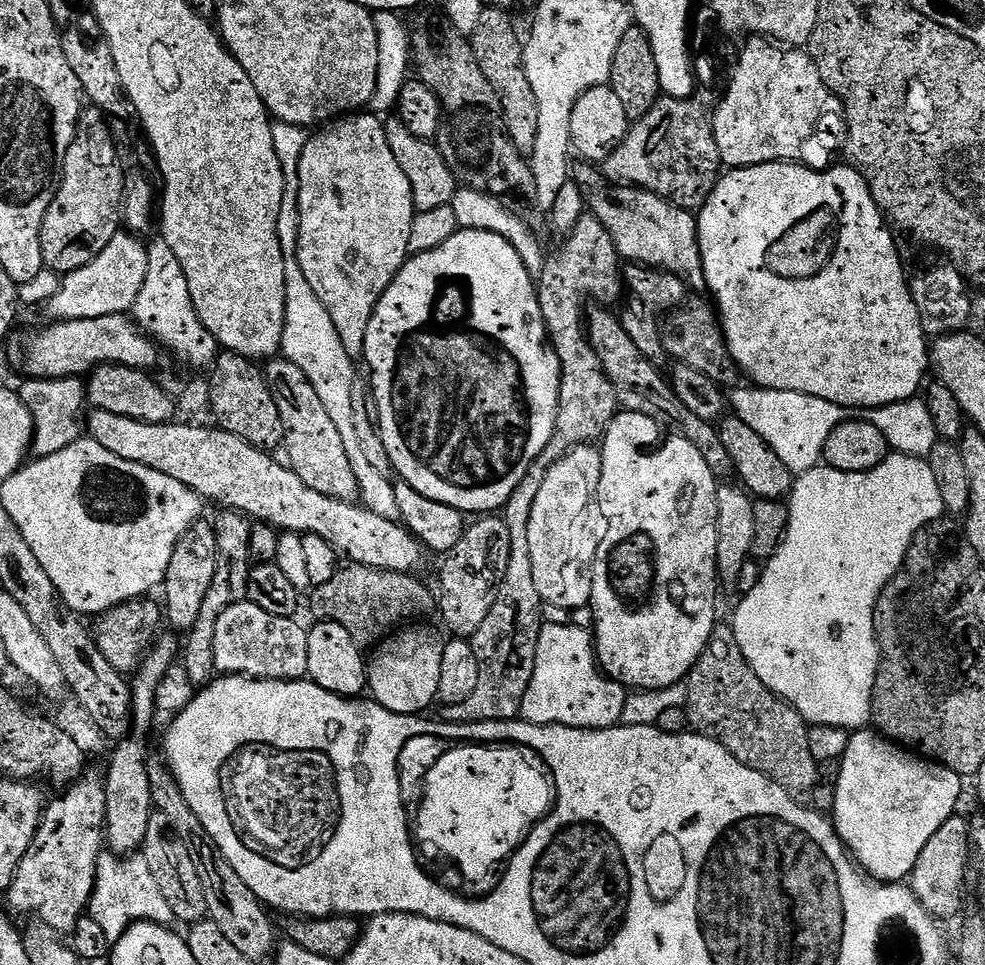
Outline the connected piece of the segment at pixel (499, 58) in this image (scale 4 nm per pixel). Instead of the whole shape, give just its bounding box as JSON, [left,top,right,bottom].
[470,7,538,157]

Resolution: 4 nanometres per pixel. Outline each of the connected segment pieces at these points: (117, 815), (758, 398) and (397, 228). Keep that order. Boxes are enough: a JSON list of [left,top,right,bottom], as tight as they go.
[[104,738,153,858],[730,387,945,729],[296,114,417,360]]

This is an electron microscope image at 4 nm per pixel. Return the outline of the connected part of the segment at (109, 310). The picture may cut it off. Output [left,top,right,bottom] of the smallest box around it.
[46,230,148,322]

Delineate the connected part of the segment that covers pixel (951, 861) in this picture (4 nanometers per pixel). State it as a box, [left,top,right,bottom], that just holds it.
[910,814,969,922]

